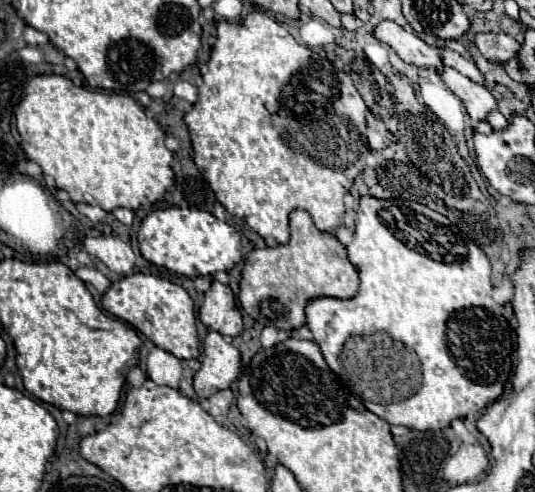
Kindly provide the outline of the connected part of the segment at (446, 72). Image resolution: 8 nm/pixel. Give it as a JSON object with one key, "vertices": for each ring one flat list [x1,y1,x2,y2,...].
{"vertices":[[446,65,442,67,440,77,452,89,452,93,462,99,472,121,484,121,486,115,492,109,496,109,496,101,486,91,484,85,474,83,472,79,466,79,462,73,458,73,458,71,454,71,452,67,446,67]]}

